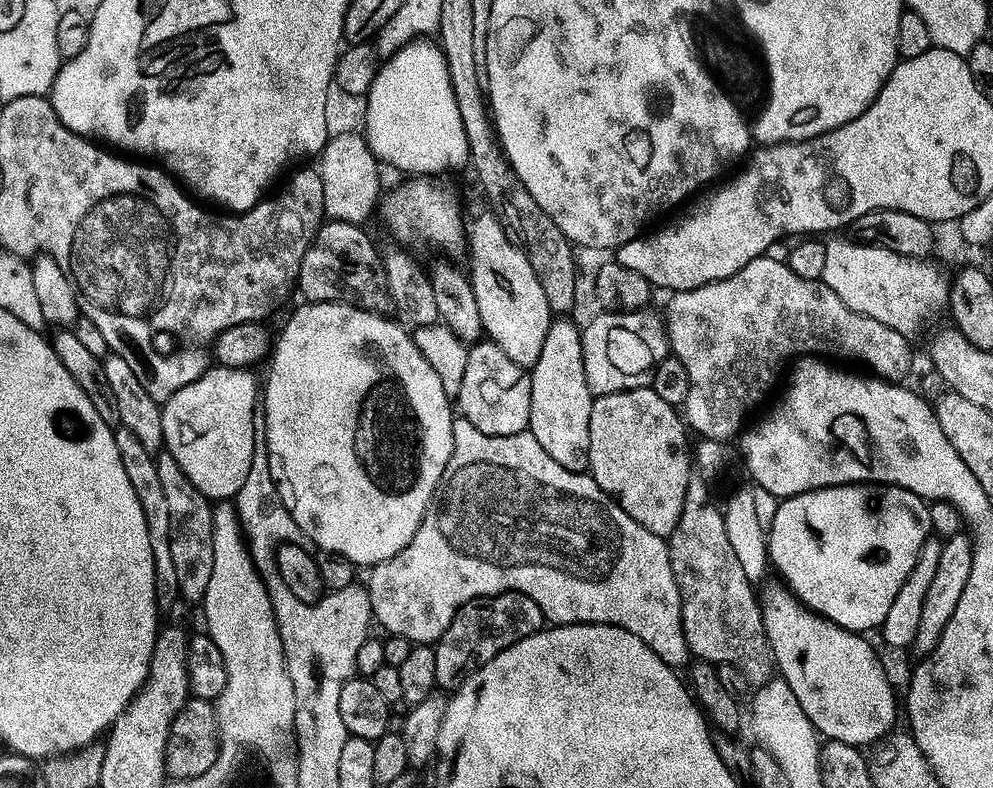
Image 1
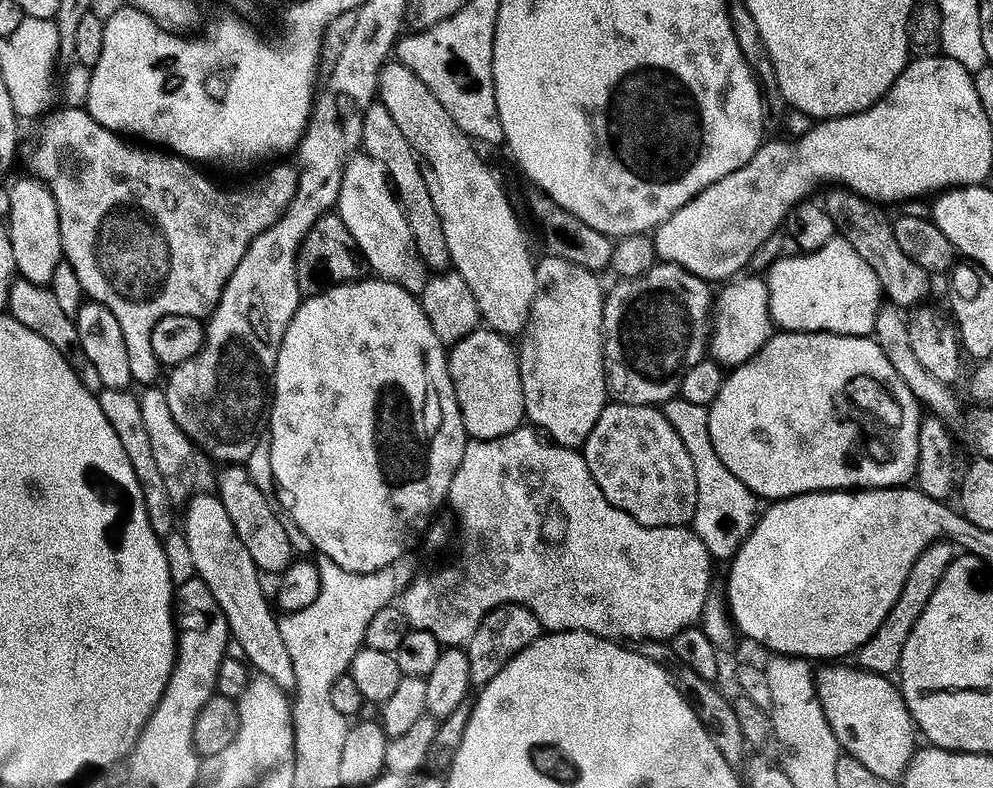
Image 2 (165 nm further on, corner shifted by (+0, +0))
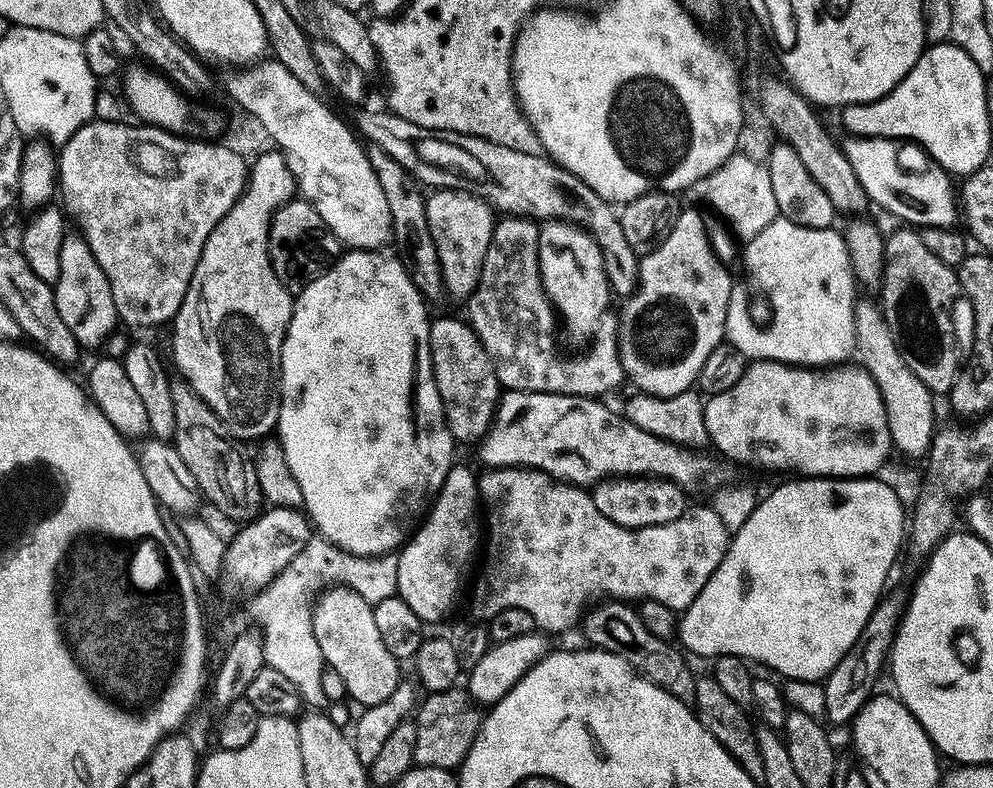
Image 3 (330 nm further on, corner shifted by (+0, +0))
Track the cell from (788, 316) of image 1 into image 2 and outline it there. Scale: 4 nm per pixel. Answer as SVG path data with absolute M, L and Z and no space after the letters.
M741 275L731 282L725 283L721 288L724 289L718 292L715 297L714 311L710 316L707 351L710 353L711 359L715 360L717 364L731 370L737 368L739 364L744 364L754 354L758 354L760 347L774 334L774 325L771 316L768 315L768 285L759 275Z

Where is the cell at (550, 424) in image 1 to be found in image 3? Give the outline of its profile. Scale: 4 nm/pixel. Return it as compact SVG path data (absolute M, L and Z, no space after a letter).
M576 222L541 223L538 262L544 293L562 321L563 331L565 328L576 340L584 340L592 335L595 337L596 327L608 308L610 297L602 250L595 236Z

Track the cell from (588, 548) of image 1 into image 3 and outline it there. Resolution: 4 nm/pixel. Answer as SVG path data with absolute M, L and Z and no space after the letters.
M495 467L487 469L486 471L483 472L479 475L479 478L477 479L477 484L480 490L482 510L484 513L484 524L486 527L486 536L488 532L488 538L486 540L486 554L484 556L484 575L482 575L481 578L478 579L474 584L474 590L472 592L472 602L470 606L472 608L473 616L480 620L484 620L484 622L491 621L493 617L498 615L498 613L505 612L506 609L514 608L514 609L526 610L526 612L531 615L533 625L540 630L544 629L543 627L545 626L545 624L547 624L548 627L552 628L557 624L557 622L568 619L570 619L572 623L579 625L581 623L582 615L583 612L585 611L585 608L587 607L587 604L593 603L594 601L597 601L598 599L601 598L634 600L634 597L637 597L636 599L638 600L647 599L647 600L658 601L664 604L666 607L670 607L675 612L683 612L685 609L689 607L689 605L692 604L694 598L698 596L698 594L702 591L702 589L704 589L706 582L708 582L709 578L713 576L714 570L716 570L718 566L721 564L722 558L728 551L728 546L730 543L730 533L726 528L725 524L720 519L720 517L718 517L717 512L711 508L711 505L708 504L704 504L704 506L695 506L694 504L685 508L683 514L681 514L679 518L676 519L674 522L660 524L658 527L644 527L644 528L632 529L618 526L617 523L614 523L610 521L608 518L606 518L606 516L602 514L602 512L598 510L598 508L594 505L594 500L592 498L591 493L589 491L586 491L583 487L580 487L579 485L569 484L568 482L564 482L559 479L555 479L551 476L551 474L548 474L542 470L527 467Z

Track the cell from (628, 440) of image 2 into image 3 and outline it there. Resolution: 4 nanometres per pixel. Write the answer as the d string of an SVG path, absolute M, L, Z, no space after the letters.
M621 476L601 480L591 489L594 505L610 521L618 526L638 529L658 527L674 522L689 507L685 489L673 480L649 478L647 476Z

